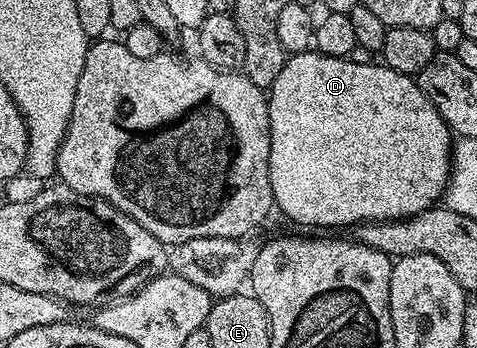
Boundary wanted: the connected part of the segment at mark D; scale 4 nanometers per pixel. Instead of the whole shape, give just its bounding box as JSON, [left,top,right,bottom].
[267,51,453,228]

